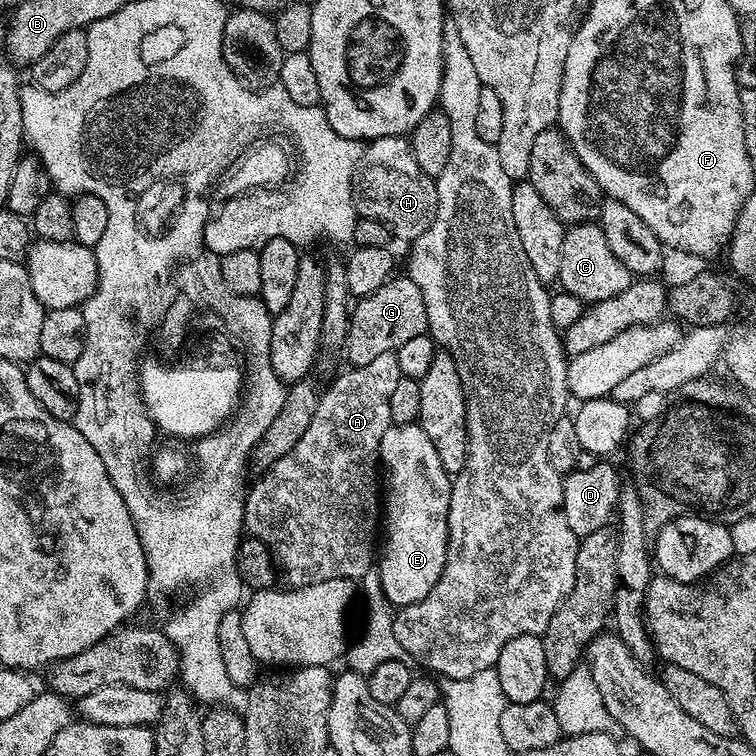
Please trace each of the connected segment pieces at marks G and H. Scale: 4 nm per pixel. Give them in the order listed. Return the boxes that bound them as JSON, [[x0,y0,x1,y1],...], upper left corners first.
[[342,274,427,368],[352,136,440,242]]

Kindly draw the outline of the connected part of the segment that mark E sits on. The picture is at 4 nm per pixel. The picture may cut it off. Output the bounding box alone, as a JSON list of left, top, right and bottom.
[378,423,453,609]

